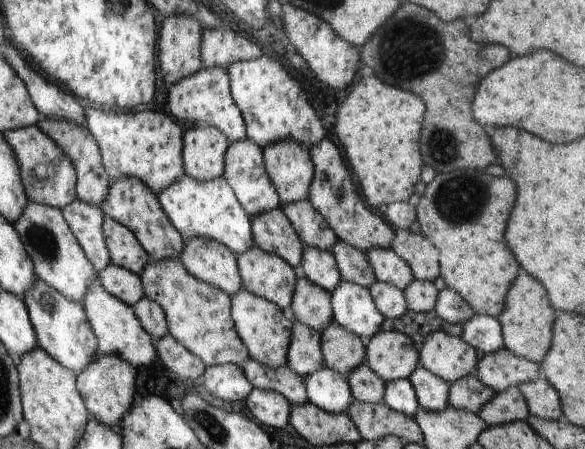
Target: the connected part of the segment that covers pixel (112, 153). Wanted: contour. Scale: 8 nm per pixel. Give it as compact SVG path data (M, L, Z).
M95 108L85 110L85 125L93 136L100 154L103 167L111 181L119 176L139 178L155 196L169 184L185 176L183 164L183 130L169 115L153 110L139 112L103 112Z

